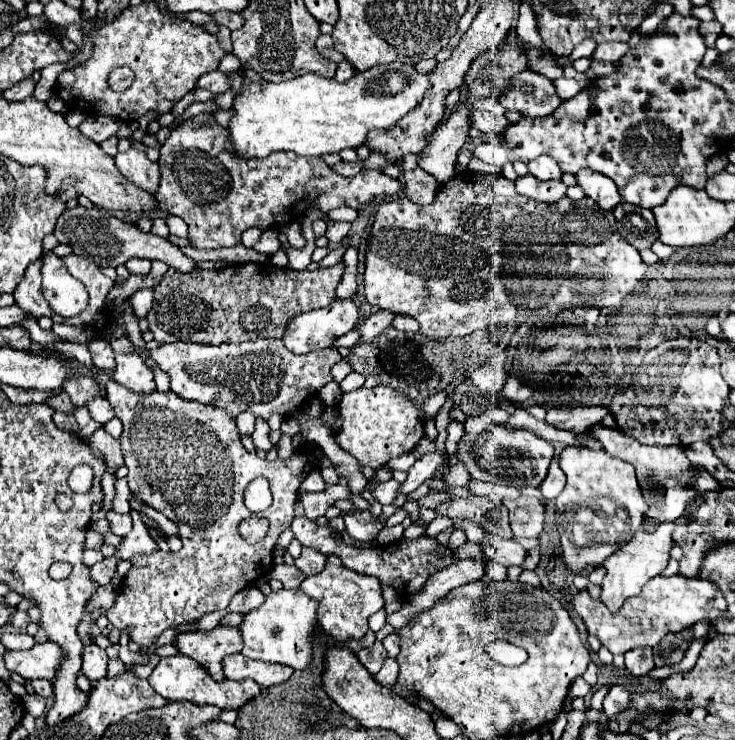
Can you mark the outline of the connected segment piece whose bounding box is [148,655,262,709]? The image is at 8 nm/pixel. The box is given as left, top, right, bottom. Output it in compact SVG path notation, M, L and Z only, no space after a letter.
M174 655L174 657L160 659L158 667L148 677L148 683L168 701L192 701L196 705L210 703L210 705L218 705L220 709L238 709L244 703L248 703L252 697L260 695L260 691L262 691L256 685L256 681L250 681L250 679L214 681L212 677L208 677L208 673L202 665L194 663L194 659L190 659L186 655Z

